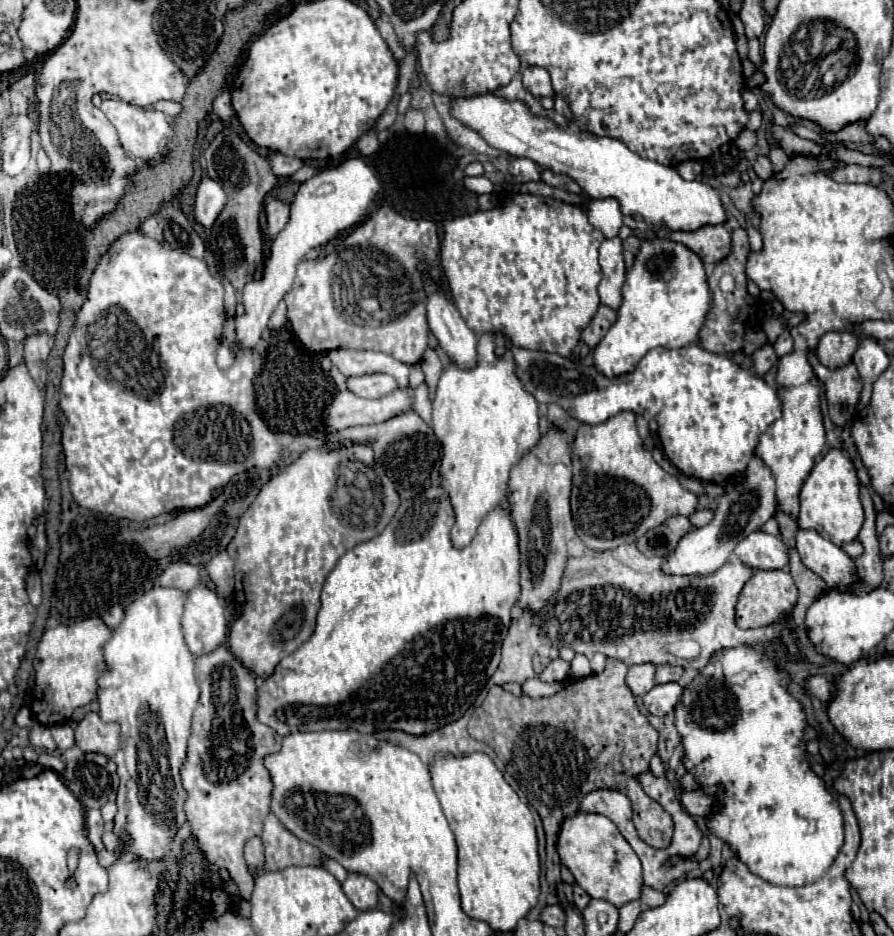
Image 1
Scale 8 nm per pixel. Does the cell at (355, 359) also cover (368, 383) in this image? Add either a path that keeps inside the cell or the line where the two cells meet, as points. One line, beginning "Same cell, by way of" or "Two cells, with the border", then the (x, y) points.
Two cells, with the border (347, 377), (362, 376), (363, 374), (385, 373), (393, 376), (394, 381), (397, 381), (398, 387)

